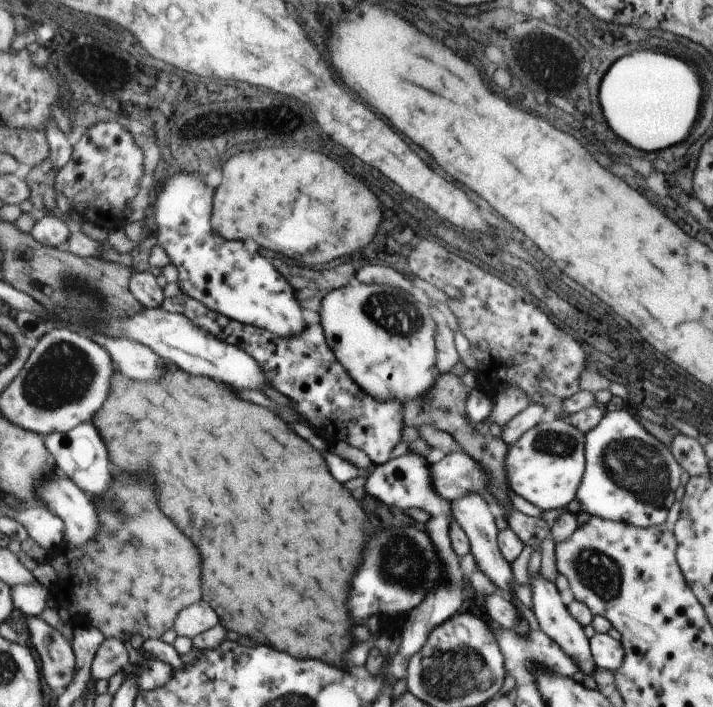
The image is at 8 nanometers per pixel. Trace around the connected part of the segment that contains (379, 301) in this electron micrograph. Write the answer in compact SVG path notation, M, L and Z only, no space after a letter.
M348 284L324 296L319 311L320 324L338 363L362 391L368 392L377 402L397 401L403 406L405 402L422 400L435 386L436 376L432 368L436 364L434 334L437 333L429 307L402 288L380 284Z

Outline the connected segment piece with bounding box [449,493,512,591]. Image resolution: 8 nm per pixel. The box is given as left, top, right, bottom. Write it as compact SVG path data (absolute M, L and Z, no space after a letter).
M469 493L454 501L450 501L449 504L452 518L465 531L471 547L471 554L476 560L478 569L488 576L498 586L498 589L508 590L508 584L512 582L512 570L510 570L510 562L504 558L501 550L498 550L499 544L496 544L498 528L494 524L494 516L490 512L488 502L480 496L480 493Z

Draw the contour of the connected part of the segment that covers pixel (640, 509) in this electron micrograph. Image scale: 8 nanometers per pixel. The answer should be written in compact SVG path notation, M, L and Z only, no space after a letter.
M611 407L600 423L585 435L585 473L577 490L577 504L580 512L591 517L630 523L636 527L663 525L670 506L674 504L676 488L680 486L681 464L670 454L670 450L660 444L652 434L648 434L628 412L626 407Z

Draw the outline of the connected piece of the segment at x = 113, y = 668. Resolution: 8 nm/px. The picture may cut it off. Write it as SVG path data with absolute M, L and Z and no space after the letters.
M108 637L97 653L93 665L93 676L96 679L107 679L116 676L118 672L126 671L132 666L132 654L125 642L115 637Z

